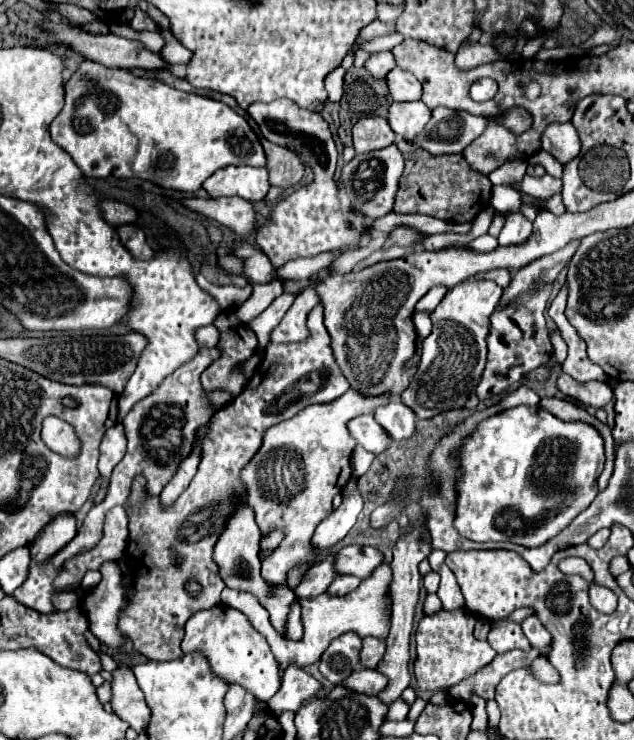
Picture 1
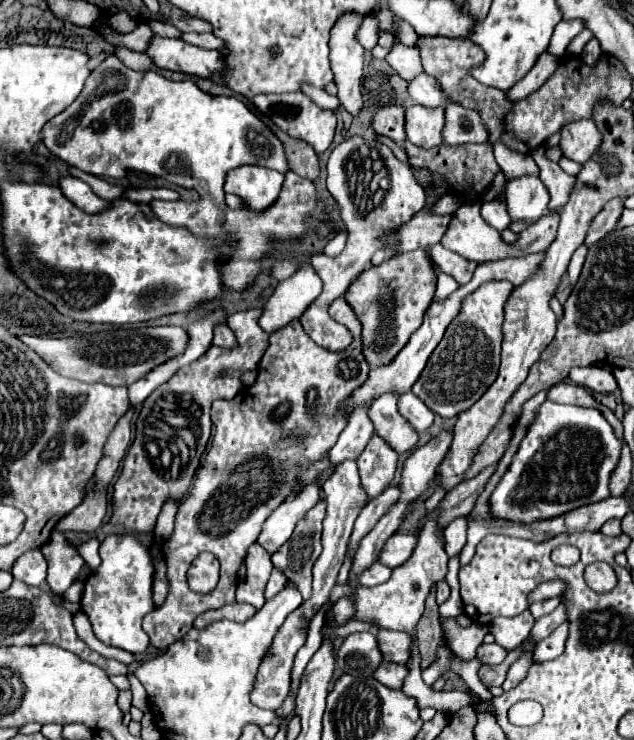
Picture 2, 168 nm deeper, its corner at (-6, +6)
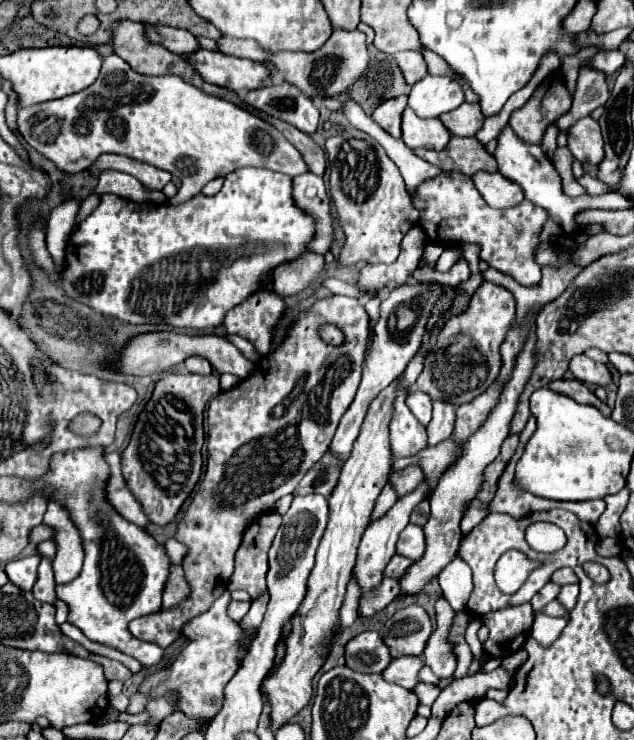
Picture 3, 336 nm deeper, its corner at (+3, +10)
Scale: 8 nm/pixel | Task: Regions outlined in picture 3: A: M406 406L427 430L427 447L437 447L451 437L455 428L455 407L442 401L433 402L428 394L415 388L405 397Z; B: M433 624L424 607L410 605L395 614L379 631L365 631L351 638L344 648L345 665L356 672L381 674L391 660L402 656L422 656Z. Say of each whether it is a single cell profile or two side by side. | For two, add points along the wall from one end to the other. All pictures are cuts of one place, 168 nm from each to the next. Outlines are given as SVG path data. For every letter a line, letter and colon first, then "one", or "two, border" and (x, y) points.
A: two, border (433, 402), (431, 417), (426, 427)
B: two, border (379, 631), (381, 640), (393, 658)

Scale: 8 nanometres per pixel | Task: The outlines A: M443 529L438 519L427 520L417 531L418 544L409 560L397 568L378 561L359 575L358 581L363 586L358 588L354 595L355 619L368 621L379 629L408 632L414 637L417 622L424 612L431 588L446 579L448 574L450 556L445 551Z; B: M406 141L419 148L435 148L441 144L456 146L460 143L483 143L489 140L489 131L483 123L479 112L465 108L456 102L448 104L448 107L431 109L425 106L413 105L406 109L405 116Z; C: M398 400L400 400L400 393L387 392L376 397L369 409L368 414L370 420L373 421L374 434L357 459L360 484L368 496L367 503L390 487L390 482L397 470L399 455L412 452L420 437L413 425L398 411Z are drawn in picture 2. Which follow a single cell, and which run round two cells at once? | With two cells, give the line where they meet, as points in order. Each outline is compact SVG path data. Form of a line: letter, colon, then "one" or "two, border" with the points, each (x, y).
A: two, border (394, 568), (388, 579), (382, 583), (363, 586)
B: two, border (444, 109), (444, 126), (442, 129), (444, 142)
C: two, border (374, 433), (384, 439), (399, 454)

